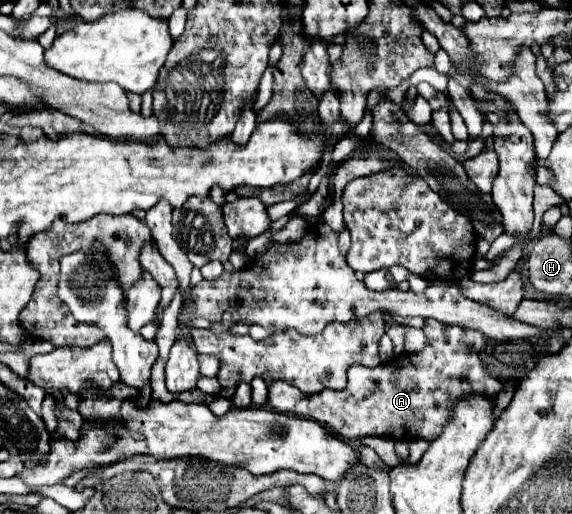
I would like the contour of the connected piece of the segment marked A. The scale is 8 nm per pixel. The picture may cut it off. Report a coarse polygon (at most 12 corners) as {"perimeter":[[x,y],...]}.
{"perimeter":[[424,320],[424,350],[350,366],[344,390],[268,386],[344,440],[434,440],[452,402],[496,396],[478,330]]}

